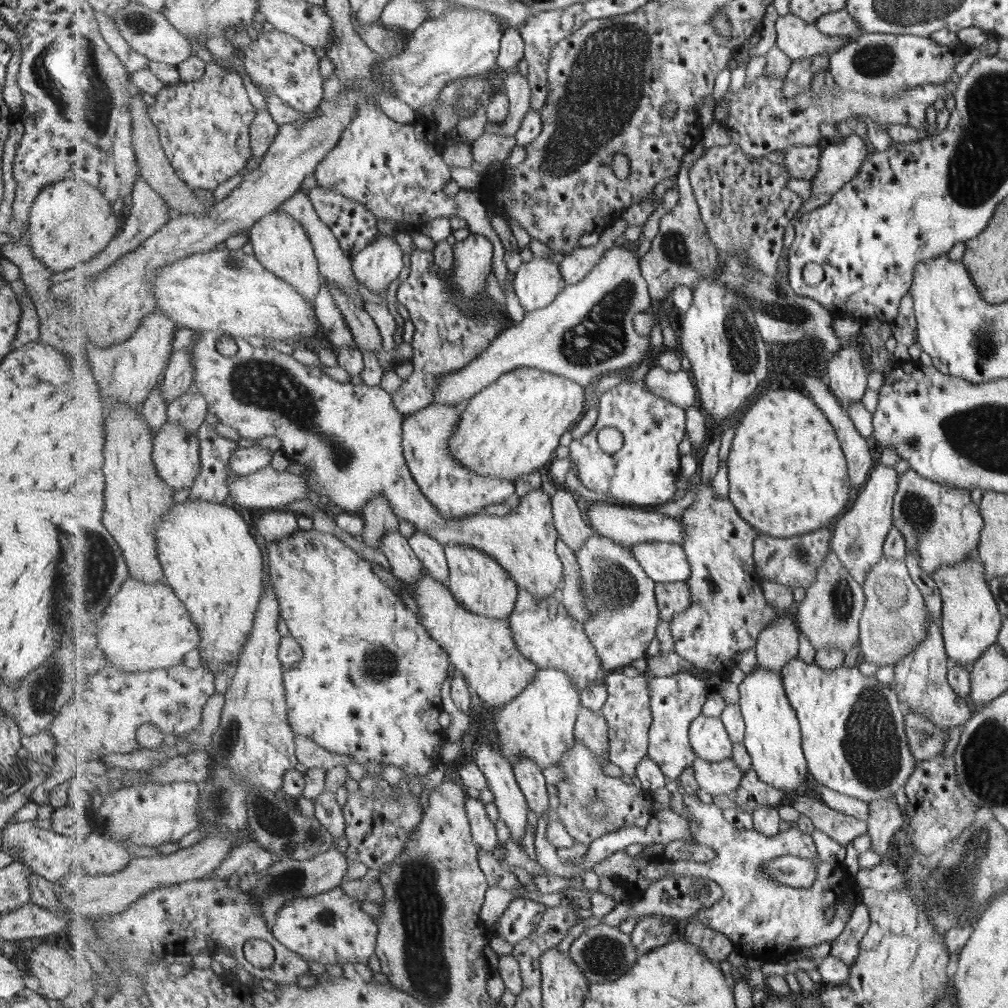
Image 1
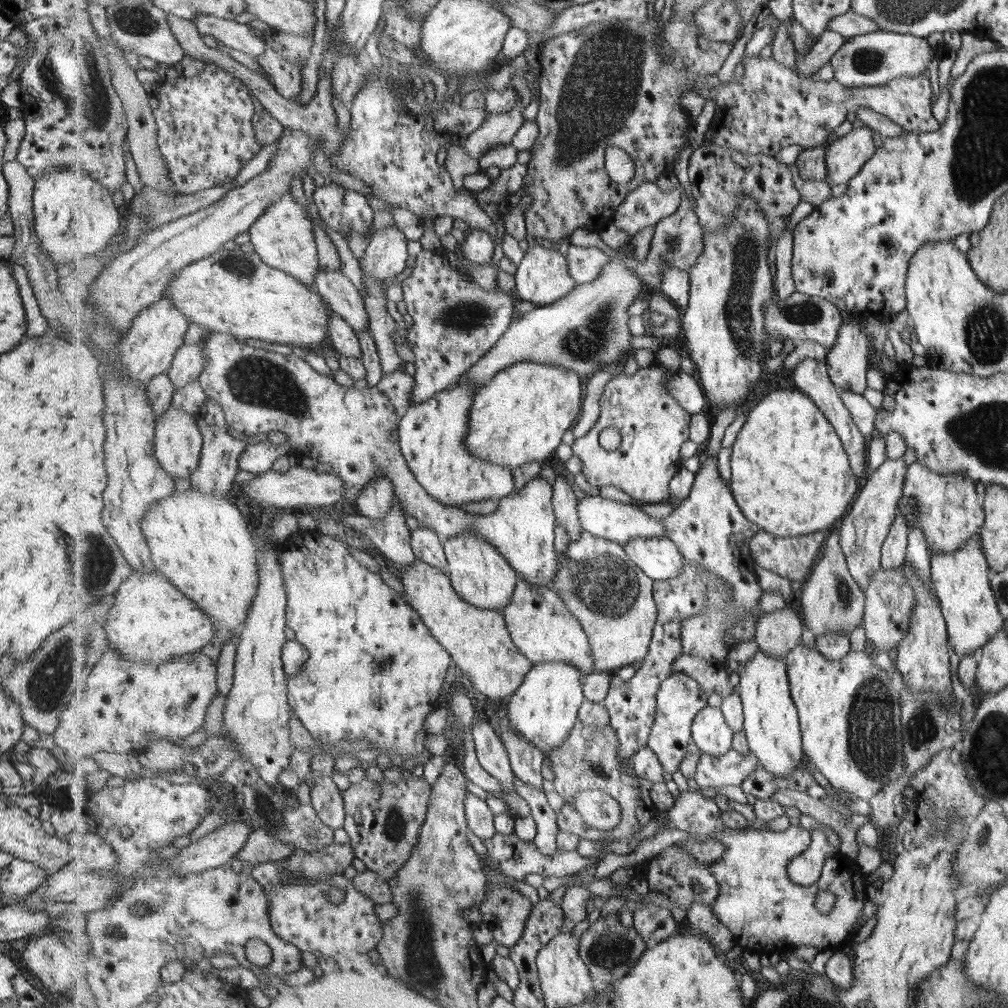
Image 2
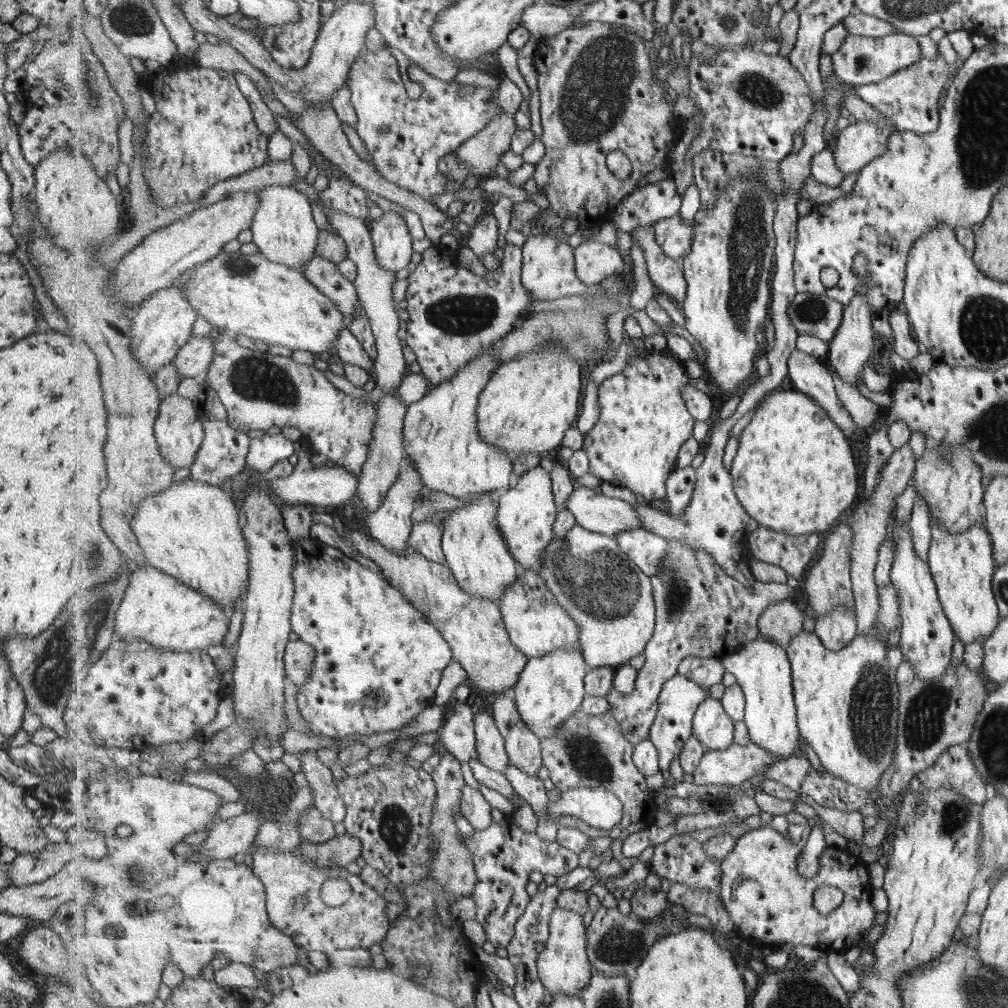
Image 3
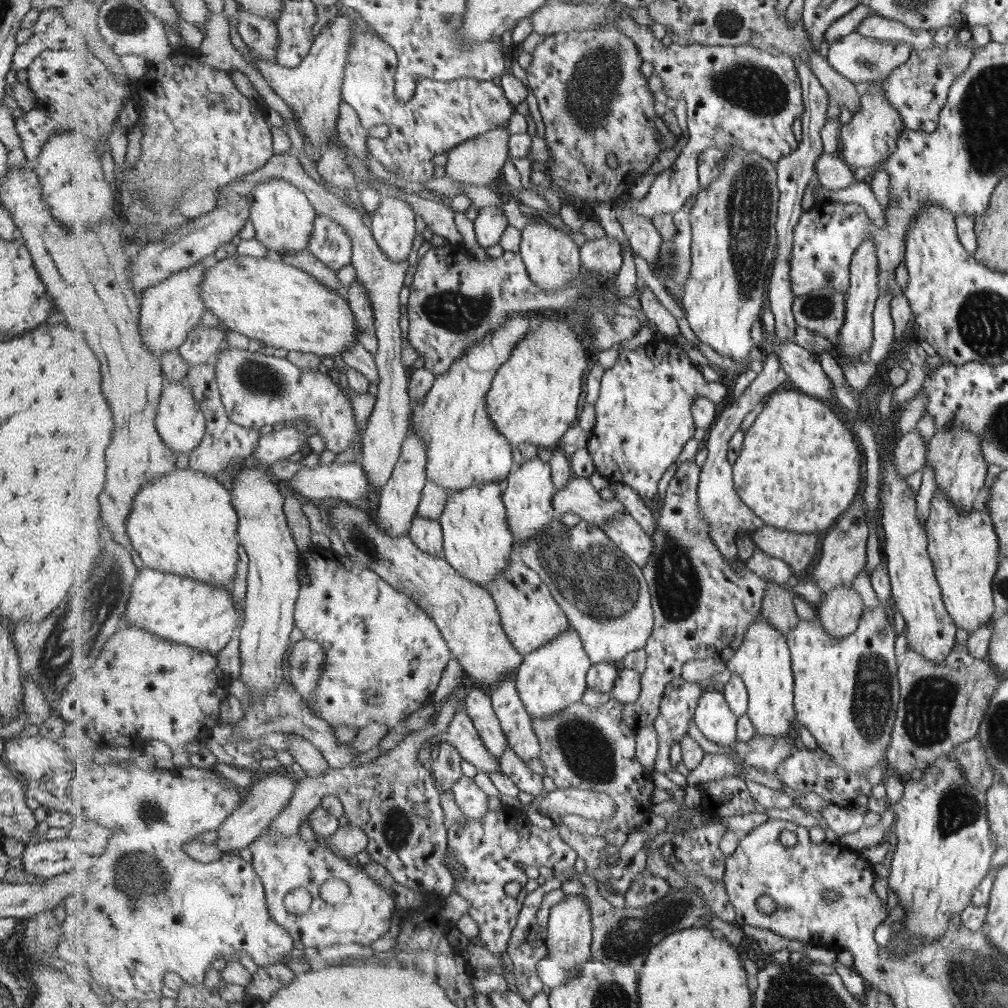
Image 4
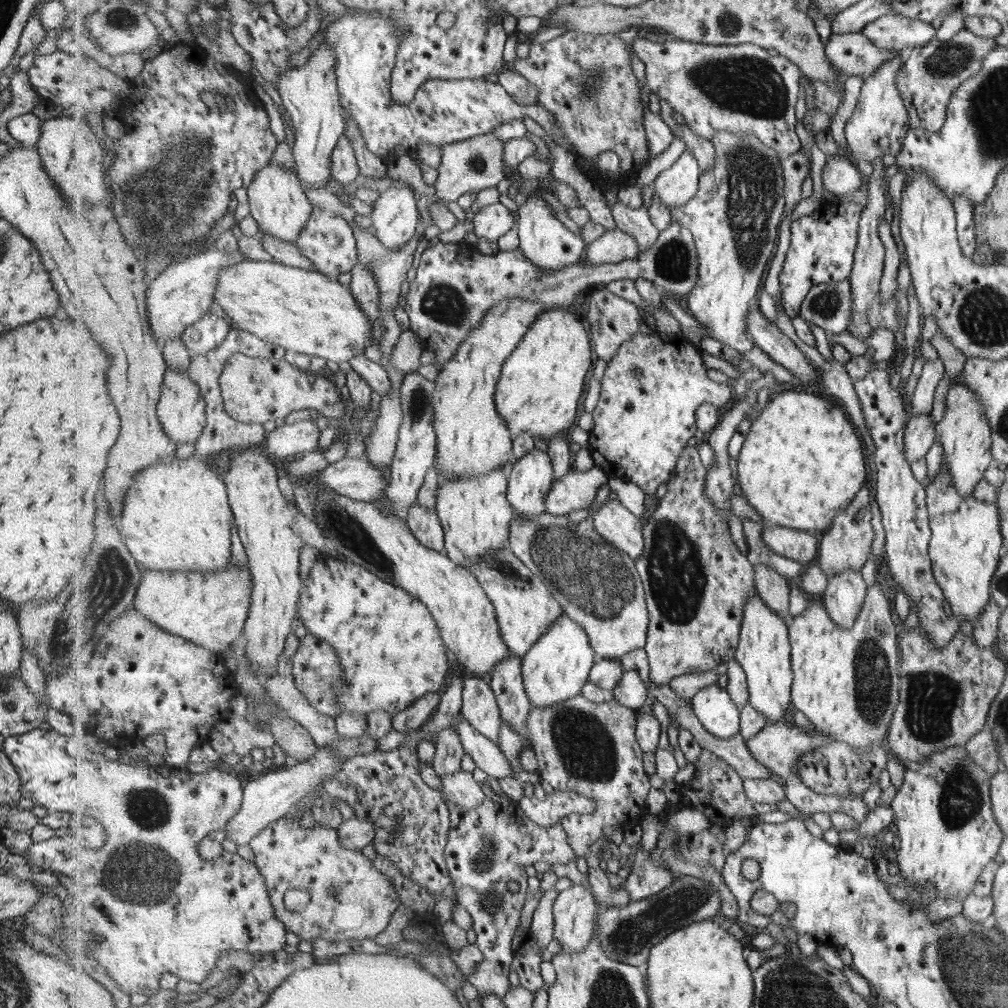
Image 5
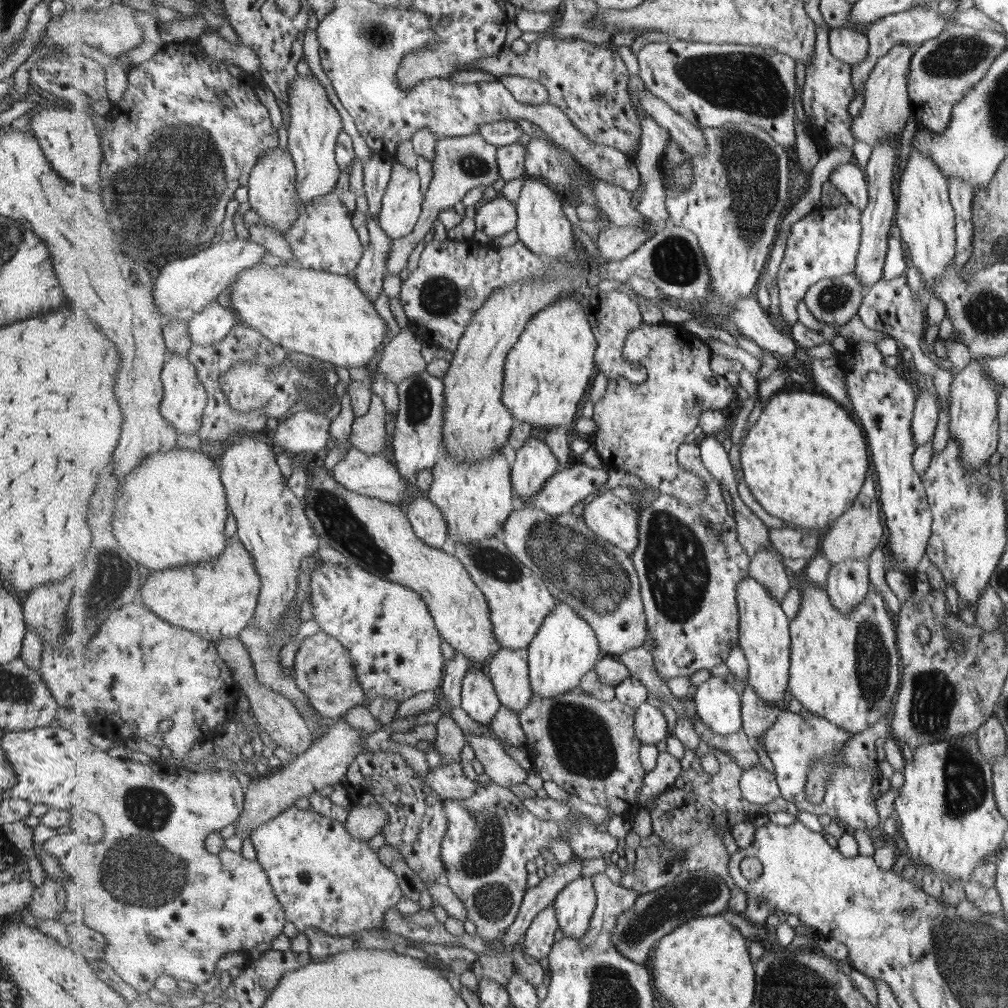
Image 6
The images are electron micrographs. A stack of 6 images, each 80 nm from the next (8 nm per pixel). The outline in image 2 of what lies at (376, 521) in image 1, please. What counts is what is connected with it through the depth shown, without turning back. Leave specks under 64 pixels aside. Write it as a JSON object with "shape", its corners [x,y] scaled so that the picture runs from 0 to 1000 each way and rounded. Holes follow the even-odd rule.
{"shape":[[[374,473],[359,485],[353,498],[357,509],[366,514],[382,514],[392,496],[391,478],[386,473]]]}

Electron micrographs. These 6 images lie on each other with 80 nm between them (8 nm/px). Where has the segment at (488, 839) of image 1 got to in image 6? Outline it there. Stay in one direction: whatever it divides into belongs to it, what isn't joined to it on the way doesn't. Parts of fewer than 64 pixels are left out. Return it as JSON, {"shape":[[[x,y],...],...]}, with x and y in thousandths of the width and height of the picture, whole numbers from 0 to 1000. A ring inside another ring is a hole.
{"shape":[[[456,757],[437,759],[430,761],[427,767],[416,769],[434,788],[439,793],[462,793],[467,792],[474,781],[472,776],[467,774]]]}

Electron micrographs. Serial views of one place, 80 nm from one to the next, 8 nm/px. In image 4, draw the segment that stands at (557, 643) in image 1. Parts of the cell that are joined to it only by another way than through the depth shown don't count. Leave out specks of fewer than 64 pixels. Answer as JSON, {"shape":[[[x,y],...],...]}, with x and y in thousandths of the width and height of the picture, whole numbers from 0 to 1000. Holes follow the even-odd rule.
{"shape":[[[512,552],[504,558],[504,563],[498,570],[488,577],[485,586],[496,605],[501,627],[509,642],[519,650],[539,643],[541,639],[557,631],[558,627],[568,623],[565,613],[553,597],[545,580],[536,572],[536,569],[533,569],[532,565],[525,563]]]}

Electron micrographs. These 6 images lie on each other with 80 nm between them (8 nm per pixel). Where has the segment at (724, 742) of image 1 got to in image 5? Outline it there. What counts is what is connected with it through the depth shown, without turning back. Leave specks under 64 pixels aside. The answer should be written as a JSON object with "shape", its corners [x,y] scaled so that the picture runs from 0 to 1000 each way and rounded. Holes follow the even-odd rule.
{"shape":[[[711,678],[700,681],[688,690],[687,701],[698,718],[698,721],[710,731],[723,734],[734,727],[736,703],[727,694],[720,682],[715,683]]]}

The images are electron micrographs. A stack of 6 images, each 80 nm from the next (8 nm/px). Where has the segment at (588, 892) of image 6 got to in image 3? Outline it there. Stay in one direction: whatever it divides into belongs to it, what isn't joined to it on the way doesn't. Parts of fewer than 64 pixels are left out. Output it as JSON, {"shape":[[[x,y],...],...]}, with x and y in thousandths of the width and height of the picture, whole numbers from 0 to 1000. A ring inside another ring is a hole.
{"shape":[[[552,900],[546,908],[546,930],[542,941],[534,950],[534,968],[549,990],[551,985],[563,987],[575,985],[576,981],[583,979],[584,973],[588,970],[587,956],[582,942],[583,919],[580,919],[578,913],[580,911],[570,903],[555,900]]]}

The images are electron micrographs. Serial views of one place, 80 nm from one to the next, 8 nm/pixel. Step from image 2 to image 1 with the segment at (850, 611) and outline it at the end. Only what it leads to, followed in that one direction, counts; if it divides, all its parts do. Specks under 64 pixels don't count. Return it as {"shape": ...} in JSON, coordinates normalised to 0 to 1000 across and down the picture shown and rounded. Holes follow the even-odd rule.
{"shape":[[[824,544],[820,557],[811,568],[810,576],[799,585],[799,593],[792,601],[790,617],[794,622],[794,628],[801,632],[810,646],[846,645],[852,637],[852,615],[858,603],[858,592],[857,580],[848,575],[833,552]]]}

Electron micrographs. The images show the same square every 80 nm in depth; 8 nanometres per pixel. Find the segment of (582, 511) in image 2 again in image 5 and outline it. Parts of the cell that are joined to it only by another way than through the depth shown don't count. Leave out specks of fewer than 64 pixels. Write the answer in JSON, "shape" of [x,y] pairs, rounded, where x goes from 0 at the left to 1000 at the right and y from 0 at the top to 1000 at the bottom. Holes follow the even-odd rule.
{"shape":[[[590,461],[580,468],[568,464],[559,474],[552,475],[543,493],[543,504],[550,511],[562,511],[568,506],[590,504],[594,484],[605,472]]]}

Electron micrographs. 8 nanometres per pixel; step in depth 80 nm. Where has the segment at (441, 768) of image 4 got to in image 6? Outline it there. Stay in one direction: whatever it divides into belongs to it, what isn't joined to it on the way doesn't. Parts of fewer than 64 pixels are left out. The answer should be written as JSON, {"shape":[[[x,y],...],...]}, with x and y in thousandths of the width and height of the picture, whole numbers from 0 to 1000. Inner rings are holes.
{"shape":[[[436,684],[434,688],[433,700],[439,705],[439,708],[432,718],[434,721],[434,731],[431,738],[438,749],[438,759],[455,757],[457,756],[459,740],[463,737],[461,725],[453,720],[453,716],[445,708],[449,699],[444,695],[443,691],[440,691],[439,685]]]}

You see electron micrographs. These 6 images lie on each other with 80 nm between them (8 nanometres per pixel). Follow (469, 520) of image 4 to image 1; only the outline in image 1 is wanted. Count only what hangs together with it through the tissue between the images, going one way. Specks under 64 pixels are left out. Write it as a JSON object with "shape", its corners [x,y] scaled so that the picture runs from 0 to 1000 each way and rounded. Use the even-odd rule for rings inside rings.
{"shape":[[[453,539],[441,543],[446,562],[444,580],[453,597],[471,609],[503,614],[512,603],[515,588],[515,581],[508,569],[492,554],[471,543]]]}

